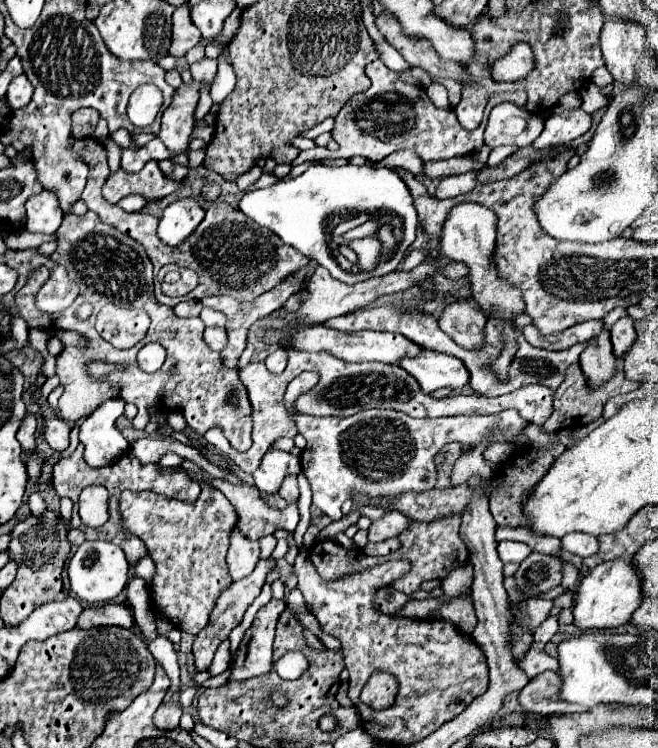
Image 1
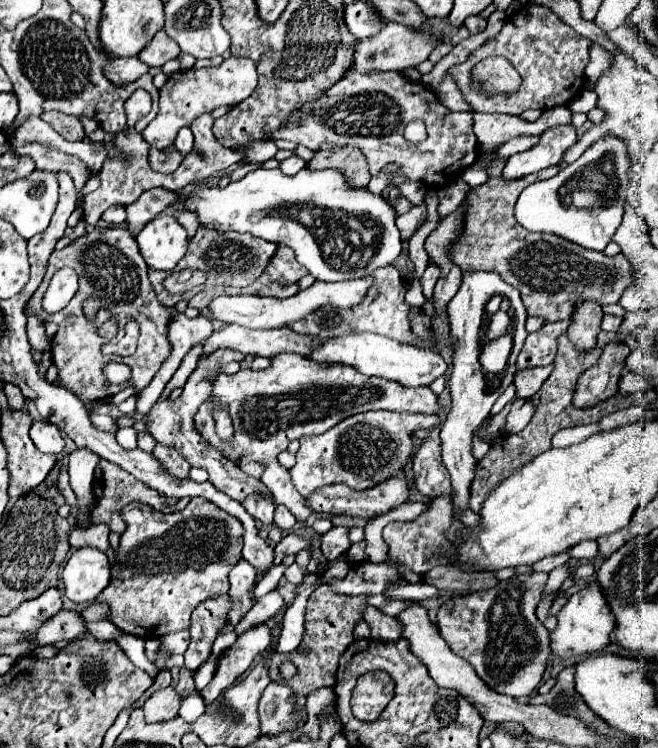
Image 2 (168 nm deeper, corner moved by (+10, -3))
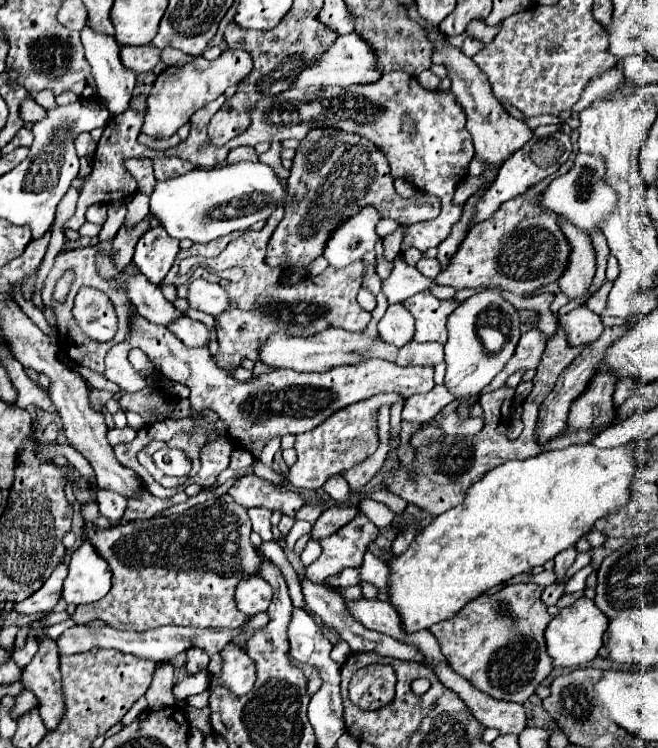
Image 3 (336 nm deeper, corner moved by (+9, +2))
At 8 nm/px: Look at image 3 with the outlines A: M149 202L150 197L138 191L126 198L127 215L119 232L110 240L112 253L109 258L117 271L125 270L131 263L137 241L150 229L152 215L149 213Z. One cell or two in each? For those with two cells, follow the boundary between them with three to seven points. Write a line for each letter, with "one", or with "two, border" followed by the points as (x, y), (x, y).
A: two, border (149, 215), (133, 227), (122, 227)

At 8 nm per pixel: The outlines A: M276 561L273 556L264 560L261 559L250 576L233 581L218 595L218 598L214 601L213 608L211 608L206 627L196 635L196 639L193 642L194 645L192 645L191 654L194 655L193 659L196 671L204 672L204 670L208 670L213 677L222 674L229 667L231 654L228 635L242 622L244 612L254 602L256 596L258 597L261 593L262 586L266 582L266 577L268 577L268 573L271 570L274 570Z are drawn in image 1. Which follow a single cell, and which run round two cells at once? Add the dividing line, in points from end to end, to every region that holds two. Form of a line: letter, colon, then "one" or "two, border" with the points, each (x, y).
A: two, border (227, 639), (216, 649), (207, 667), (208, 669)

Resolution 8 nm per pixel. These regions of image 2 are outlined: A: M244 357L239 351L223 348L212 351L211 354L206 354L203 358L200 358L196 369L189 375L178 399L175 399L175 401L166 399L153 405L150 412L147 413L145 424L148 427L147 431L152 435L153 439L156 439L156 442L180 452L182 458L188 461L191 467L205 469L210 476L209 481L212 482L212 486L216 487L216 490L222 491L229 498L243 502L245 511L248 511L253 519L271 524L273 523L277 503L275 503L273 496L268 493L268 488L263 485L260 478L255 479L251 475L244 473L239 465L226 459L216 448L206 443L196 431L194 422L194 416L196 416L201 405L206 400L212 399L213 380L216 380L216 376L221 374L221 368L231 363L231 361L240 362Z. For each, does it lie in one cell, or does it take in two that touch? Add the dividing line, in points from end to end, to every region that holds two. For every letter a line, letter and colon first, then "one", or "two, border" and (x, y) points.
A: two, border (267, 493), (250, 493), (243, 502)

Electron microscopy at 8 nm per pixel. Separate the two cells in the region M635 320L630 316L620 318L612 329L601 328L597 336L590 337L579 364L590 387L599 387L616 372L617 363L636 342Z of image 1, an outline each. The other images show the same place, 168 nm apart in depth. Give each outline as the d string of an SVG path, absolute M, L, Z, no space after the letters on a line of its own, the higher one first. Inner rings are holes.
M627 315L624 318L620 318L618 322L612 325L612 329L609 329L612 351L619 361L637 340L634 324L635 320Z
M601 328L597 336L590 337L585 351L581 352L579 364L590 387L599 387L610 380L616 372L619 360L612 351L609 329Z

